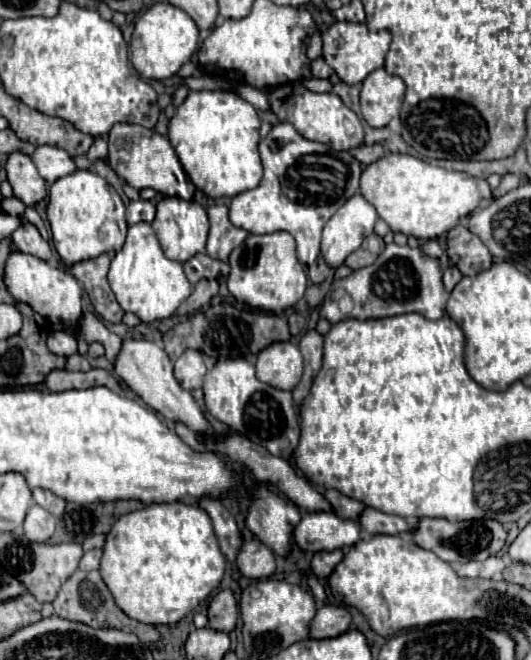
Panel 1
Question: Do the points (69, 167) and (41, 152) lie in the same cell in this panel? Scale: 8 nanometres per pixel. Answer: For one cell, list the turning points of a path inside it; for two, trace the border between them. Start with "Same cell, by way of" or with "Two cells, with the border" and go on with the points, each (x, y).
Same cell, by way of (65, 166), (54, 158)

